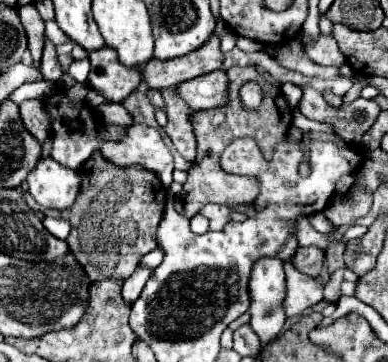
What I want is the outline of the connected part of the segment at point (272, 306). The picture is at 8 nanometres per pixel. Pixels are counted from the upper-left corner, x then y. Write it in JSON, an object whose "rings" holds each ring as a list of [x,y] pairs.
{"rings":[[[263,257],[255,261],[255,267],[251,271],[251,281],[249,281],[251,327],[261,339],[261,345],[267,345],[273,341],[279,331],[283,329],[285,323],[285,313],[281,309],[281,301],[285,297],[285,273],[283,273],[283,263],[281,259],[275,257]]]}

